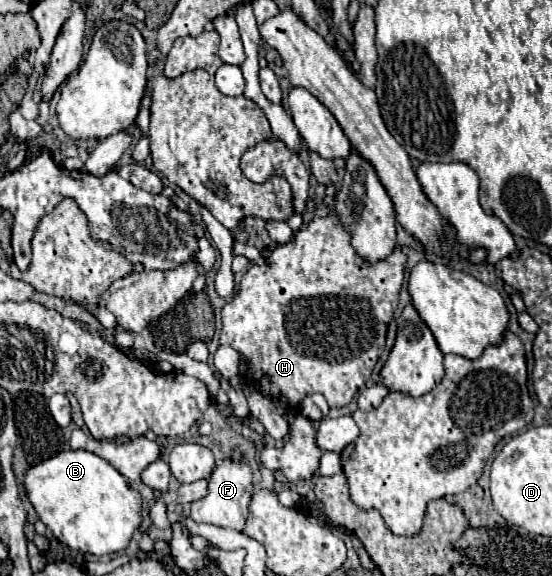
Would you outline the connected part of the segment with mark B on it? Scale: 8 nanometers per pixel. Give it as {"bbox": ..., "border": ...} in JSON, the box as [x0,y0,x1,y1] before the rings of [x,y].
{"bbox":[25,451,141,557],"border":[[[59,451],[55,457],[49,457],[33,467],[27,469],[25,473],[25,493],[27,499],[31,501],[35,513],[39,519],[47,525],[47,529],[53,533],[53,537],[71,549],[83,551],[83,553],[93,553],[97,557],[101,555],[111,555],[117,551],[123,551],[133,535],[133,531],[141,523],[141,497],[137,491],[133,491],[123,475],[109,465],[105,459],[101,459],[95,453],[89,451]]]}

